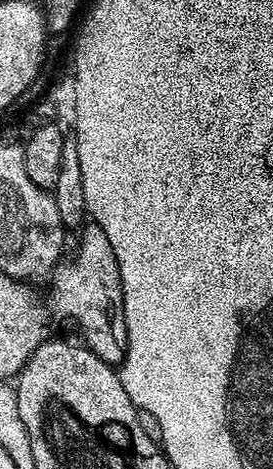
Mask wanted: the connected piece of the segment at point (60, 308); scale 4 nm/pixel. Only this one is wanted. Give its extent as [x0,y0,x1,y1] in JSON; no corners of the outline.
[51,222,127,365]

